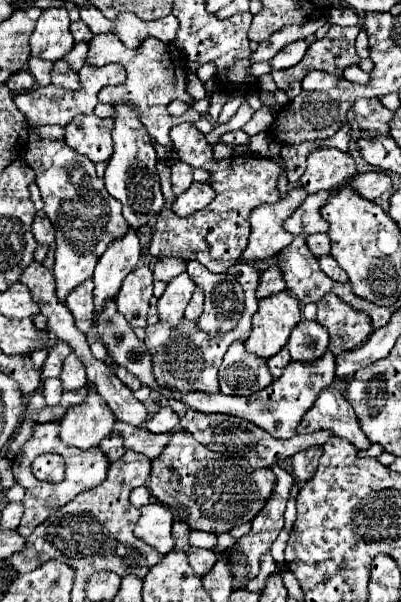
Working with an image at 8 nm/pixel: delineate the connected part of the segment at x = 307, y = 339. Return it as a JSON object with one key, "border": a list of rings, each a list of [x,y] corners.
{"border":[[[303,320],[291,332],[287,350],[291,352],[291,358],[295,362],[313,362],[319,356],[323,356],[323,352],[327,352],[327,342],[327,328],[323,328],[315,320]]]}

